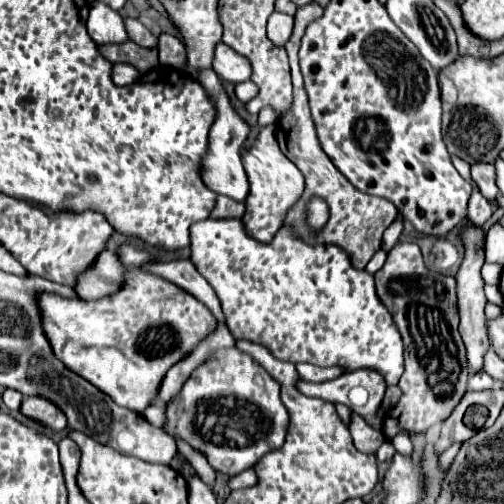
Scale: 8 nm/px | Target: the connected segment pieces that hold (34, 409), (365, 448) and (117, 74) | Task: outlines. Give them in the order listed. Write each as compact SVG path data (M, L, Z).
M38 395L24 397L20 411L22 411L26 417L38 419L42 425L46 425L46 427L50 427L50 429L54 429L54 431L62 431L62 429L68 425L68 419L66 419L66 415L62 413L62 409L56 407L52 401L44 399L44 397L38 397Z
M352 413L350 433L352 433L352 439L354 439L354 447L360 453L368 453L368 455L374 455L378 451L378 447L382 445L382 441L384 441L384 435L380 431L368 429L366 421L356 413Z
M128 63L114 65L114 83L116 85L130 85L132 81L138 81L138 77L140 77L140 71L134 65L128 65Z

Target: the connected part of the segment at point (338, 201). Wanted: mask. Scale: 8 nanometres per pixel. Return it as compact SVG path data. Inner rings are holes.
M312 1L304 7L300 7L294 15L294 33L286 43L286 51L288 51L288 57L290 57L290 69L292 69L292 85L294 85L294 109L292 109L290 115L286 115L286 117L282 117L282 121L278 121L276 137L278 137L282 153L304 173L306 189L304 189L302 199L299 199L298 203L287 213L282 226L290 225L298 237L311 245L314 245L314 243L332 243L332 245L342 247L350 255L352 265L356 269L364 269L366 263L372 259L372 255L380 249L382 233L396 219L398 211L396 211L396 207L390 199L364 193L358 187L350 185L350 181L334 167L334 163L324 153L324 149L318 141L316 125L314 125L314 119L310 115L308 97L306 97L304 83L302 83L302 73L300 73L300 67L298 67L298 49L300 49L300 39L302 39L306 27L308 27L308 23L314 17L320 17L320 15L322 15L322 5L318 1ZM312 197L324 199L328 209L330 209L327 224L317 232L310 230L304 217L298 219L298 216L306 216L307 203Z

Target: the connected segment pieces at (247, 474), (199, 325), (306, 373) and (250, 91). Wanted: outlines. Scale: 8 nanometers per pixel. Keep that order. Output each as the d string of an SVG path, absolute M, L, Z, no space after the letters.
M246 469L244 473L238 473L230 479L230 489L246 489L258 485L258 475L254 469Z
M120 247L118 255L122 263L130 267L126 285L114 297L102 301L64 299L58 295L42 295L42 323L46 337L54 345L56 357L74 373L98 385L112 401L136 413L144 413L158 395L162 381L170 367L192 353L200 341L216 331L218 321L190 293L138 271L142 263L150 261L150 255L132 247Z
M298 365L296 367L298 373L300 373L300 379L304 381L310 381L310 383L324 383L324 381L330 381L330 379L336 379L344 373L342 367L334 365L334 367L312 367L312 365Z
M246 81L246 83L240 83L240 99L244 101L244 103L248 103L248 101L252 101L254 99L254 95L258 95L258 87L252 83L252 81Z

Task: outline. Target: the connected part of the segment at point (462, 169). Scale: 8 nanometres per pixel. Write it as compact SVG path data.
M451 156L451 159L453 165L456 167L456 170L460 173L463 179L465 179L468 183L470 183L470 185L472 185L472 189L474 189L474 191L478 191L478 189L476 189L476 185L472 183L472 177L470 175L470 165L456 156Z

